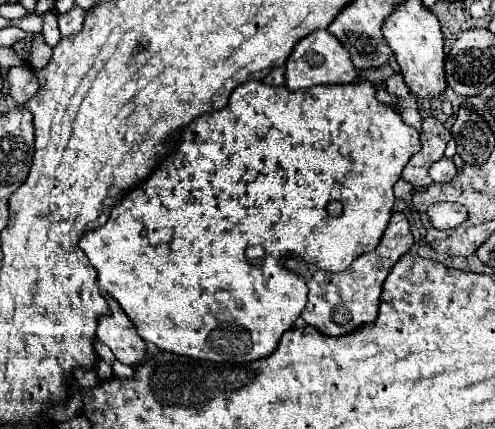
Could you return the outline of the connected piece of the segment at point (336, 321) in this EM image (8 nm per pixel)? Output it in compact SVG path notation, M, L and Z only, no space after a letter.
M395 213L383 233L381 243L371 253L355 259L355 263L353 263L353 267L349 267L349 271L327 273L327 271L321 271L315 265L309 265L301 259L287 259L285 261L287 269L301 275L309 287L309 301L307 301L305 311L301 313L305 323L329 337L349 335L355 329L359 329L361 325L373 323L377 319L379 295L383 289L383 281L389 275L391 267L399 261L399 257L411 249L411 245L413 245L413 235L409 231L407 217L403 213Z

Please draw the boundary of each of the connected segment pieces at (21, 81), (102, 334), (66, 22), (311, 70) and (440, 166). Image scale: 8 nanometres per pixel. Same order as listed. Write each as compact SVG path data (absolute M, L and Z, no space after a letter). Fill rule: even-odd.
M29 65L11 67L7 73L9 81L9 95L17 101L17 105L25 105L37 91L39 91L39 79L31 71Z
M105 293L105 299L109 303L111 315L103 315L99 319L95 335L115 353L121 363L137 367L145 357L145 341L137 335L135 325L129 321L119 303L109 293Z
M73 5L71 11L63 13L57 17L59 19L59 31L63 37L71 37L75 33L81 31L81 25L83 25L83 19L85 19L85 9L79 7L79 5Z
M315 31L301 39L291 57L285 65L285 85L289 91L295 89L309 89L315 85L337 85L337 83L351 83L357 81L357 69L351 61L349 51L329 33L329 31Z
M443 157L441 161L437 161L437 163L431 165L429 175L431 175L431 179L435 183L449 183L455 177L455 165L453 165L451 159Z

